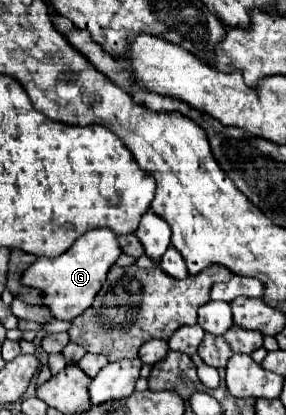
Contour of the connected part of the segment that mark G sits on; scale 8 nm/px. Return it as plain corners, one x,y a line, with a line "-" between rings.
107,227
91,229
81,235
65,253
59,257
39,257
25,273
23,285
37,287
43,291
43,303
51,309
55,319
75,319
87,307
91,307
95,295
105,283
107,271
115,265
117,257
121,255
121,247
117,243
117,235

